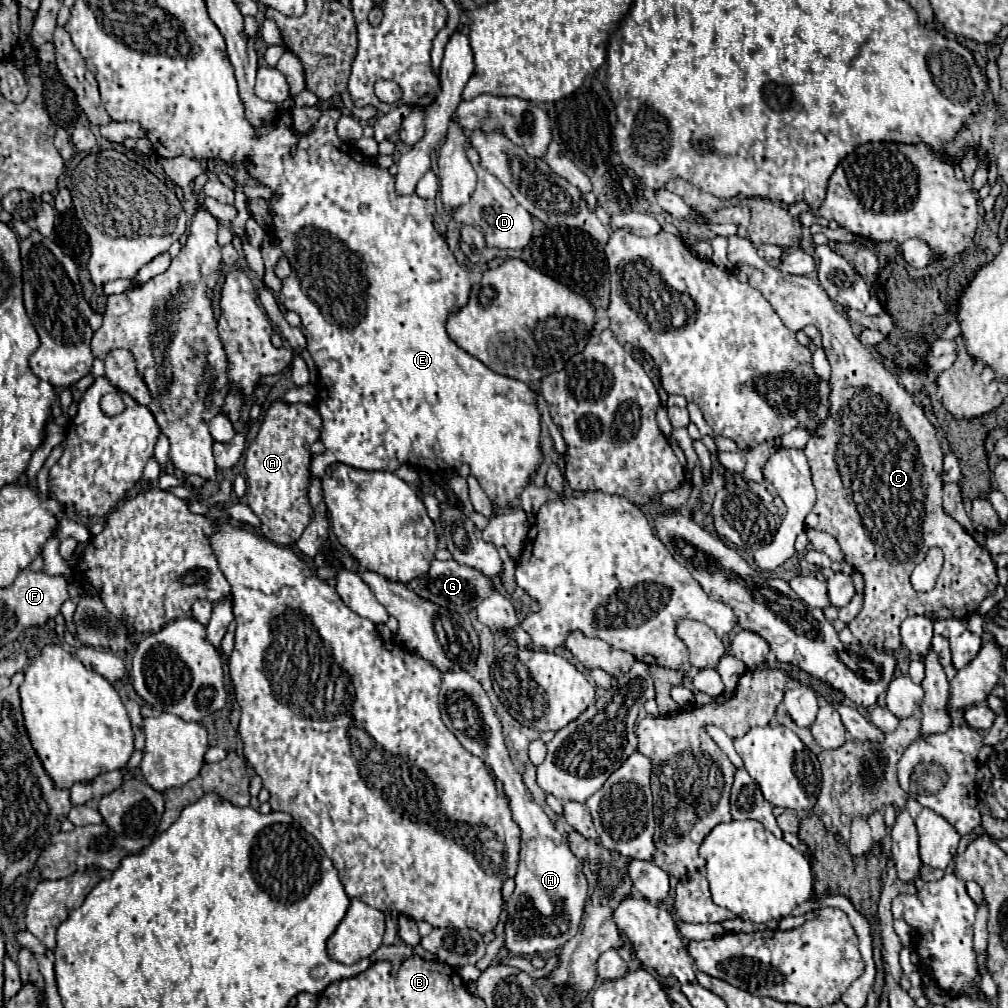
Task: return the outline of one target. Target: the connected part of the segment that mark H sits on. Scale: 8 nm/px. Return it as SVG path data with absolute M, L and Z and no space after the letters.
M467 672L443 674L439 694L439 708L445 726L455 734L465 750L481 758L491 774L501 780L513 822L521 828L519 870L515 874L515 892L507 900L505 948L515 956L545 956L569 942L581 924L583 906L587 898L587 880L581 870L581 860L571 852L567 840L551 824L539 804L533 802L519 770L515 768L505 746L501 722L491 706L481 682Z

